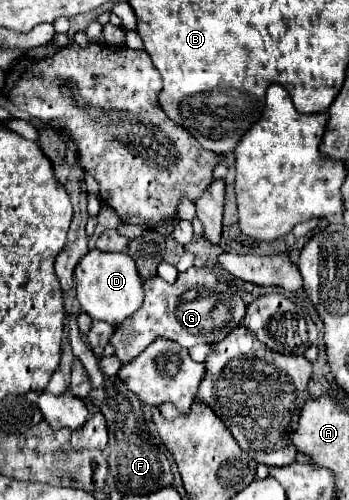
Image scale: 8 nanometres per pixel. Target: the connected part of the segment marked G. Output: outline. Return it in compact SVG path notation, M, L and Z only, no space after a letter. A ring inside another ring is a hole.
M206 266L182 272L176 284L168 284L160 276L156 276L144 282L142 306L136 310L136 314L128 316L120 326L116 326L110 344L116 348L116 356L122 364L136 358L156 338L172 340L184 348L192 348L196 344L216 344L242 322L244 312L246 304L242 302L242 298L238 294L230 294L230 290L222 286ZM218 306L222 306L224 310L218 310Z

